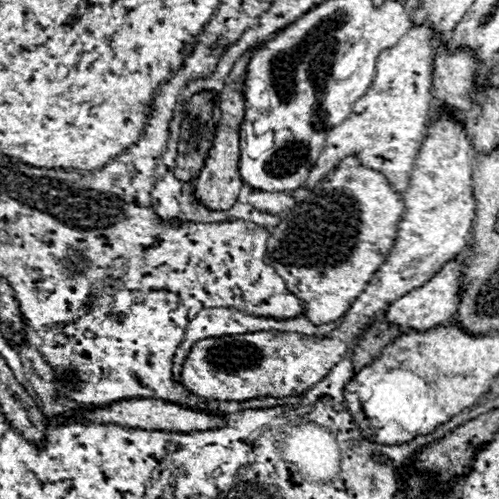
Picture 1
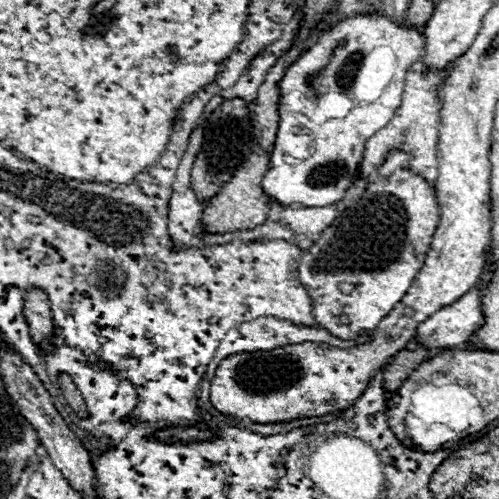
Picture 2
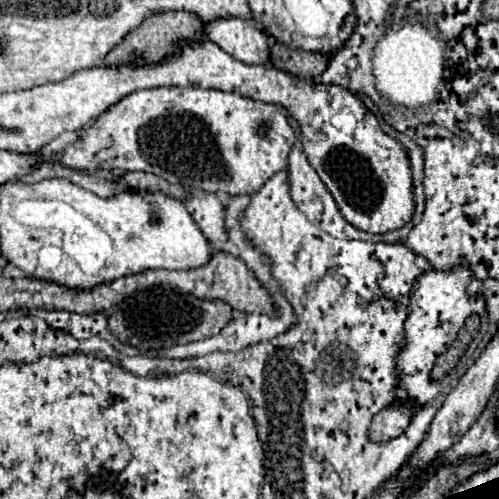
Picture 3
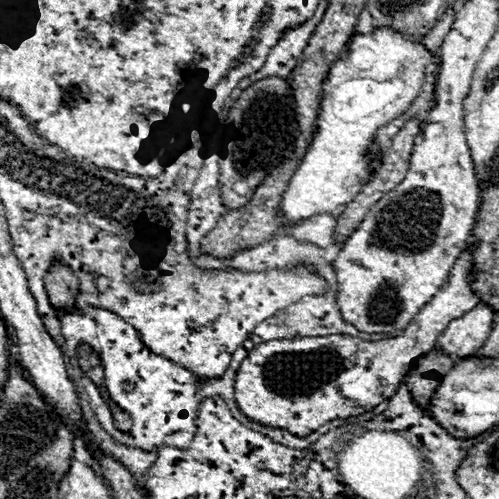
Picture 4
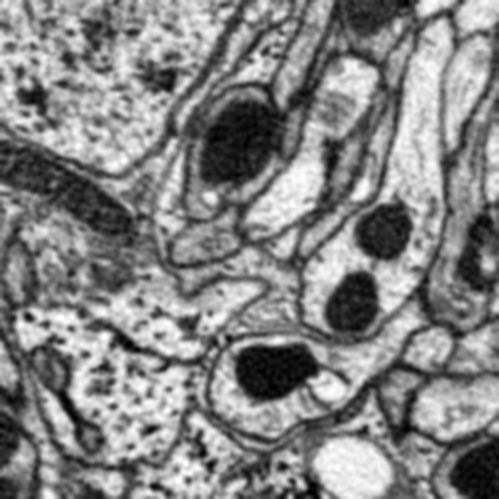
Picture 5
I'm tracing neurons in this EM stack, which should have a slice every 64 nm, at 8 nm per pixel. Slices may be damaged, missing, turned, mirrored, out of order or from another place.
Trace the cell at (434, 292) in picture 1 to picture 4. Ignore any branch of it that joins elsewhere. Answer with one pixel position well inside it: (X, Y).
(463, 336)

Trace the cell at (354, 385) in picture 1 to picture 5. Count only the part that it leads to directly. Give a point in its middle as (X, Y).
(448, 409)

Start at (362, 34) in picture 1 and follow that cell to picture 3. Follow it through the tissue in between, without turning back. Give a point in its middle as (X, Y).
(53, 229)

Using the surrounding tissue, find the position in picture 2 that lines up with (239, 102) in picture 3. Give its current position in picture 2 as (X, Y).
(387, 303)

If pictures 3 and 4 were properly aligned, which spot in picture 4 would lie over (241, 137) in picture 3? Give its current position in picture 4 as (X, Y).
(387, 284)

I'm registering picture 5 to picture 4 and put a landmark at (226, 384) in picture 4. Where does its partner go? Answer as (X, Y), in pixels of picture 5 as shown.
(205, 380)

